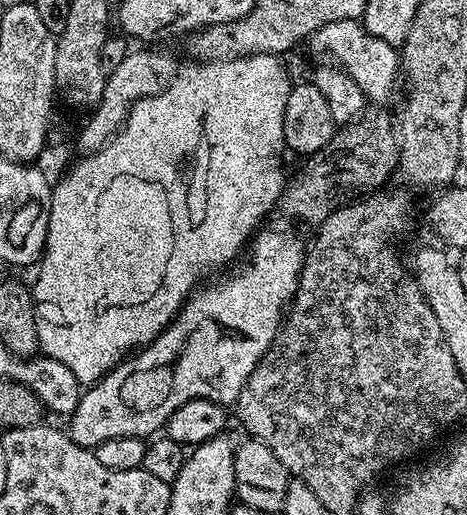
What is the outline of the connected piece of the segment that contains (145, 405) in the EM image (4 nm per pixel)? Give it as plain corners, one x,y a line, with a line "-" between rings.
263,231
251,240
252,260
245,265
244,275
228,275
221,283
212,283
209,287
201,286
193,291
175,319
151,343
125,358
81,394
78,405
70,416
70,434
78,446
95,449
102,445
102,441
110,441
114,437
147,440
159,432
156,431
159,427
161,430
167,424
174,409
186,405
186,401
191,399
235,404
250,373
254,373
258,361
269,351
280,333
286,312
296,298
300,270
306,254
306,243
294,232

